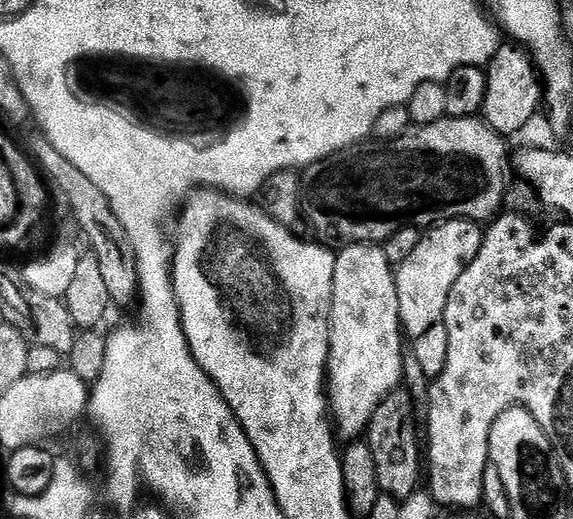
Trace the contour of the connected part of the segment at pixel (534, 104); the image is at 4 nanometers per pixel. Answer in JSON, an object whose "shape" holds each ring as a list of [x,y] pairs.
{"shape":[[[515,42],[501,43],[486,65],[482,119],[500,136],[512,138],[535,118],[539,108],[541,111],[545,96],[542,77],[531,55]]]}

